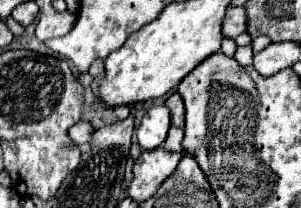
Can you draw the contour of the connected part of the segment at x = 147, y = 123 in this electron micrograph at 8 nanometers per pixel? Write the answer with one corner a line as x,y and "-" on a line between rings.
164,105
150,107
138,127
138,143
144,149
162,147
168,127
170,127
170,111

